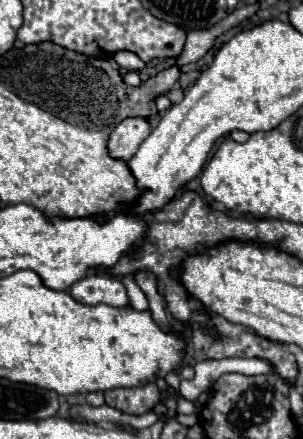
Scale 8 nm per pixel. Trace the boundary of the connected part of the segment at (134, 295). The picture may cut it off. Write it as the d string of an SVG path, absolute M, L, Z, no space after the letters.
M119 274L117 278L119 278L119 280L125 284L125 288L127 288L129 304L131 304L133 308L137 308L137 310L145 310L145 308L147 308L147 298L145 298L145 294L141 292L141 288L135 284L135 280L129 278L129 276L125 276L125 274Z

